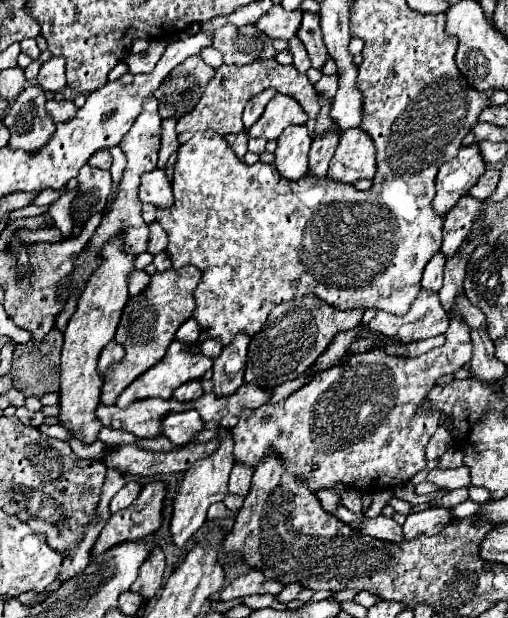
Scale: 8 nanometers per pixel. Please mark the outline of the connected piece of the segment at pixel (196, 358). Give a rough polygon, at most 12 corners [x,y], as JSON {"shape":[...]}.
{"shape":[[172,341],[164,359],[116,401],[170,399],[186,381],[202,379],[212,359]]}

